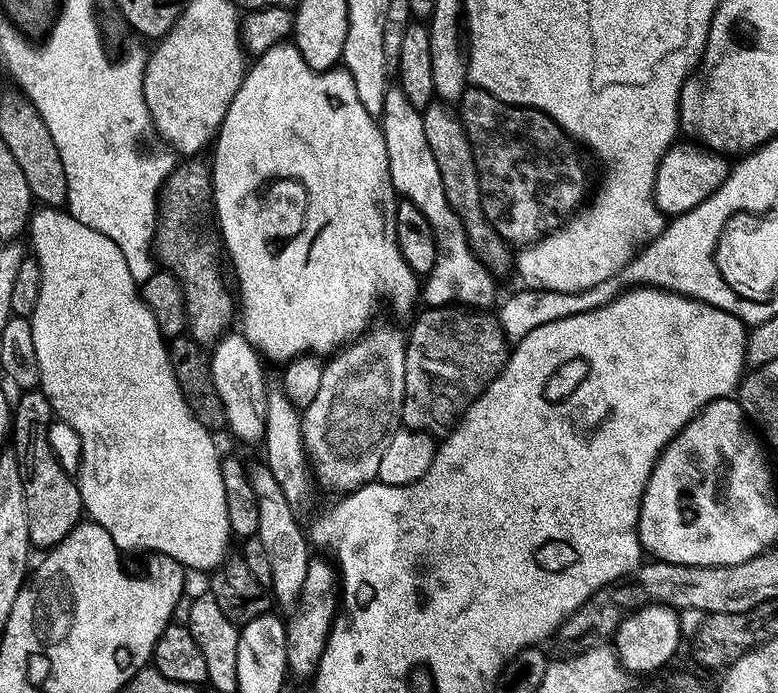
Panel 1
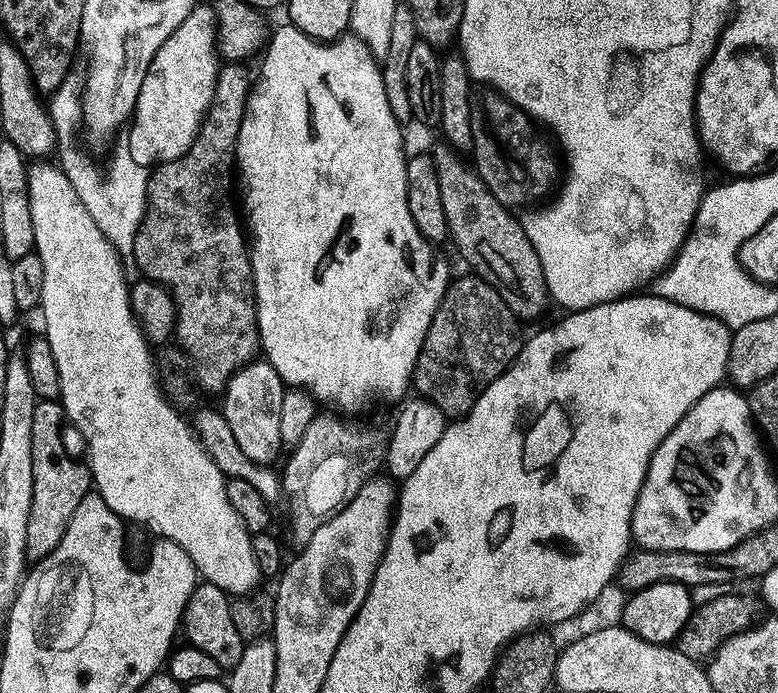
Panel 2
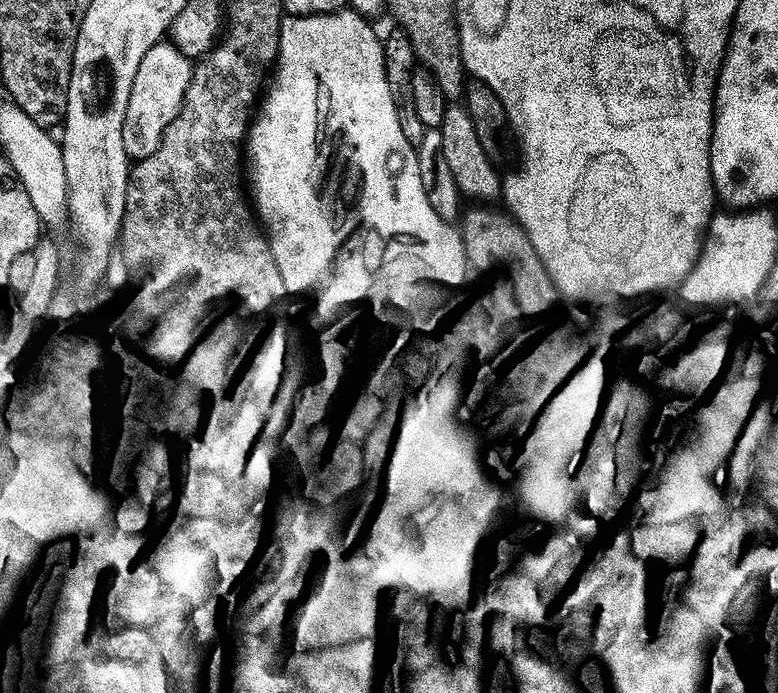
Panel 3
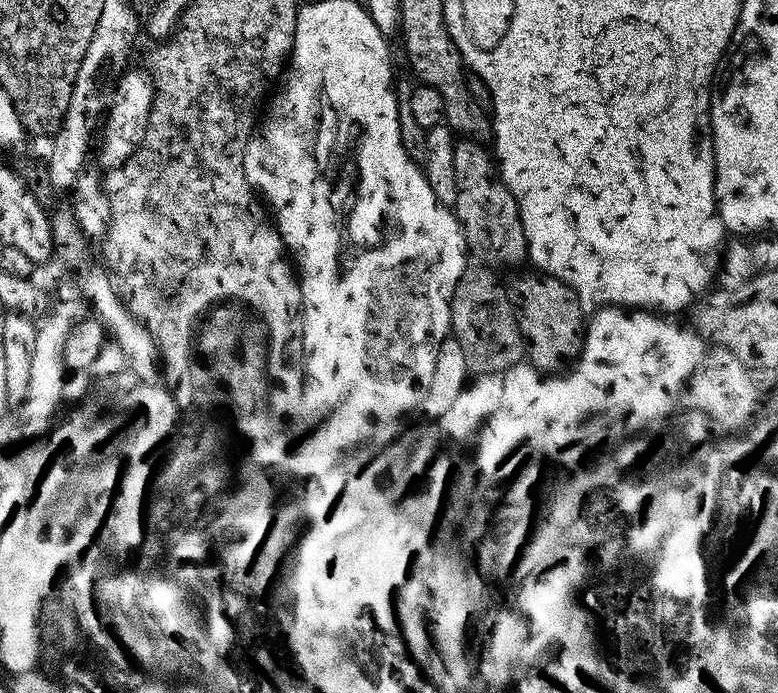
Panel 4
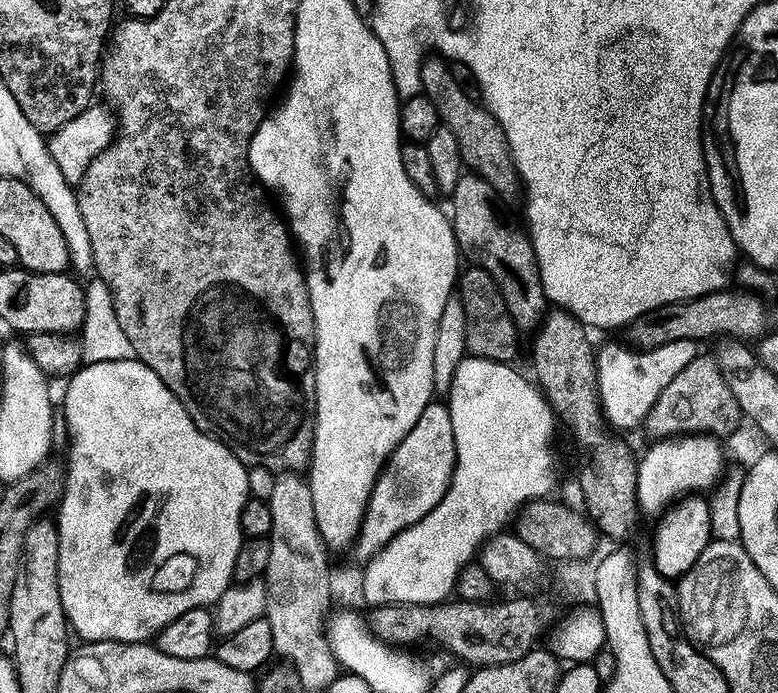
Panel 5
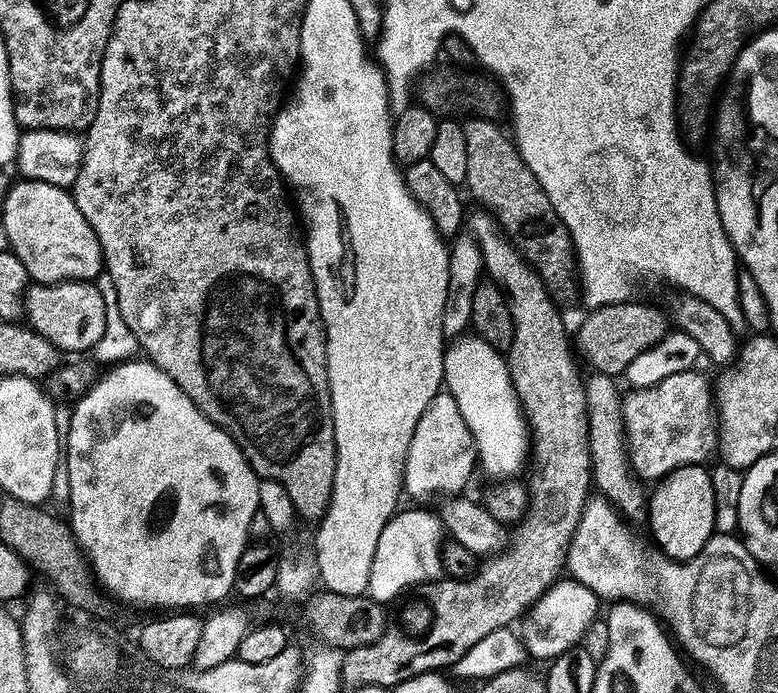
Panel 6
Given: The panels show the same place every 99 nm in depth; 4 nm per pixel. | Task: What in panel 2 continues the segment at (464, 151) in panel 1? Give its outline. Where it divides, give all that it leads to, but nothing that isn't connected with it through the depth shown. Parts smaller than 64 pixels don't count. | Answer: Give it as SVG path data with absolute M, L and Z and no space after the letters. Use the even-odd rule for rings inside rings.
M443 142L437 144L436 149L431 149L430 155L438 174L438 188L442 190L442 210L446 210L451 243L456 243L461 258L472 267L469 269L500 295L502 302L506 302L506 306L515 316L524 322L538 319L547 310L548 304L550 305L550 297L546 278L542 274L542 262L538 262L538 254L534 250L530 238L526 238L523 223L517 217L515 220L512 217L515 215L505 208L502 202L498 202L498 198L494 198L494 194L490 194L490 190L482 182L475 167L461 153L450 147L449 144Z

